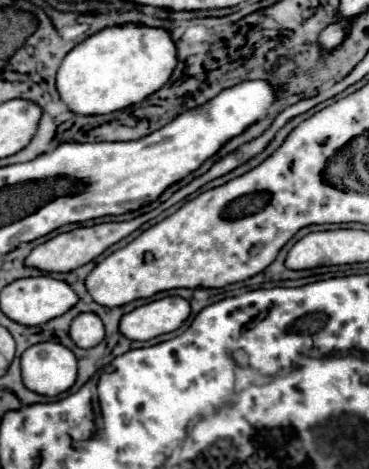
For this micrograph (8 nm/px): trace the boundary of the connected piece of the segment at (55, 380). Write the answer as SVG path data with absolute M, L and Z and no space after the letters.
M60 343L28 347L22 353L22 381L34 393L56 397L74 385L76 357L68 347L60 347Z

